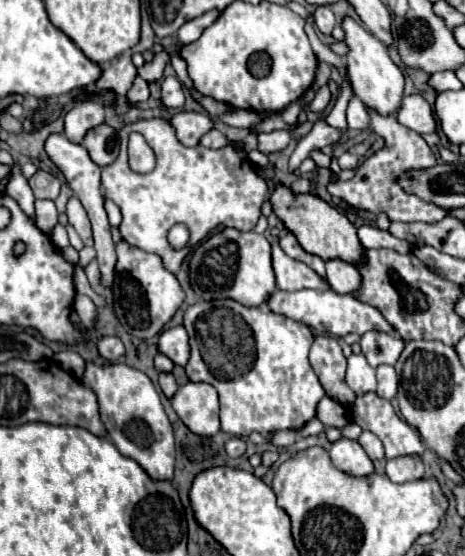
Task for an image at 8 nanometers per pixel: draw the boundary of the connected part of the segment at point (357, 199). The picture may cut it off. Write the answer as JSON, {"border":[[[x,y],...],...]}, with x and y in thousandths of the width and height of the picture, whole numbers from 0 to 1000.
{"border":[[[794,200],[794,203],[798,203],[798,214],[802,214],[806,239],[828,250],[828,264],[819,272],[811,272],[806,279],[798,279],[768,304],[768,311],[763,311],[763,318],[755,326],[708,327],[705,345],[712,351],[725,351],[738,362],[746,362],[763,376],[789,376],[789,379],[798,379],[806,387],[815,379],[828,379],[841,397],[914,397],[914,401],[948,397],[961,387],[961,379],[953,379],[944,372],[927,372],[927,365],[910,365],[905,358],[892,358],[892,351],[875,351],[849,329],[849,322],[867,308],[931,300],[940,293],[935,272],[918,261],[918,254],[901,239],[867,228],[845,207],[819,210],[819,207],[806,207],[802,200]]]}

